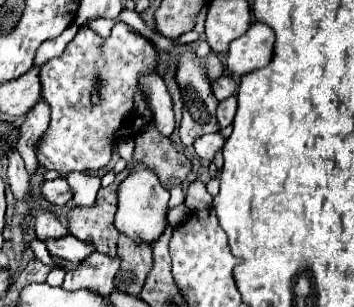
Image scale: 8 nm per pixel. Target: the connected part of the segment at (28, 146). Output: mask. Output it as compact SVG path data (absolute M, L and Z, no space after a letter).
M40 100L32 112L26 114L26 120L20 124L20 146L18 152L26 162L26 170L30 176L34 176L40 168L40 162L36 160L36 146L42 140L44 132L50 126L50 106Z

